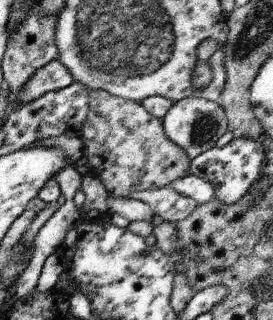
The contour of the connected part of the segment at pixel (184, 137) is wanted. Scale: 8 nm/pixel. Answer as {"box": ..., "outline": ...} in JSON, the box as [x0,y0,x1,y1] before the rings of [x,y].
{"box":[162,97,228,160],"outline":[[[189,97],[175,102],[162,120],[164,131],[170,141],[181,147],[191,160],[213,148],[216,141],[228,130],[223,107],[217,102],[204,98]]]}

